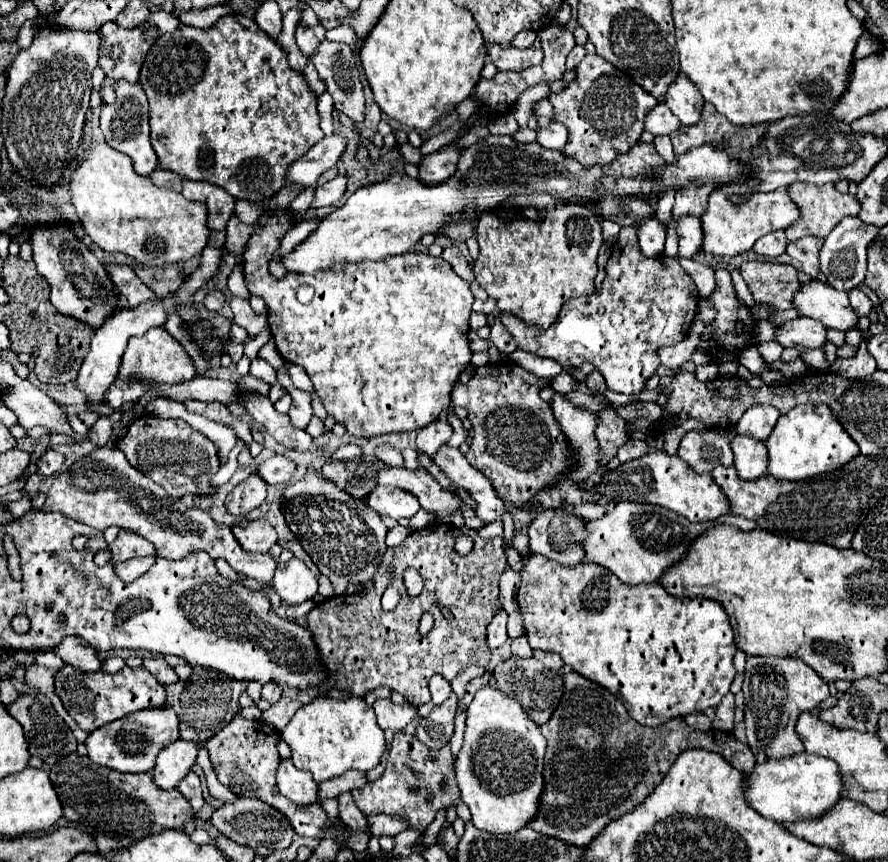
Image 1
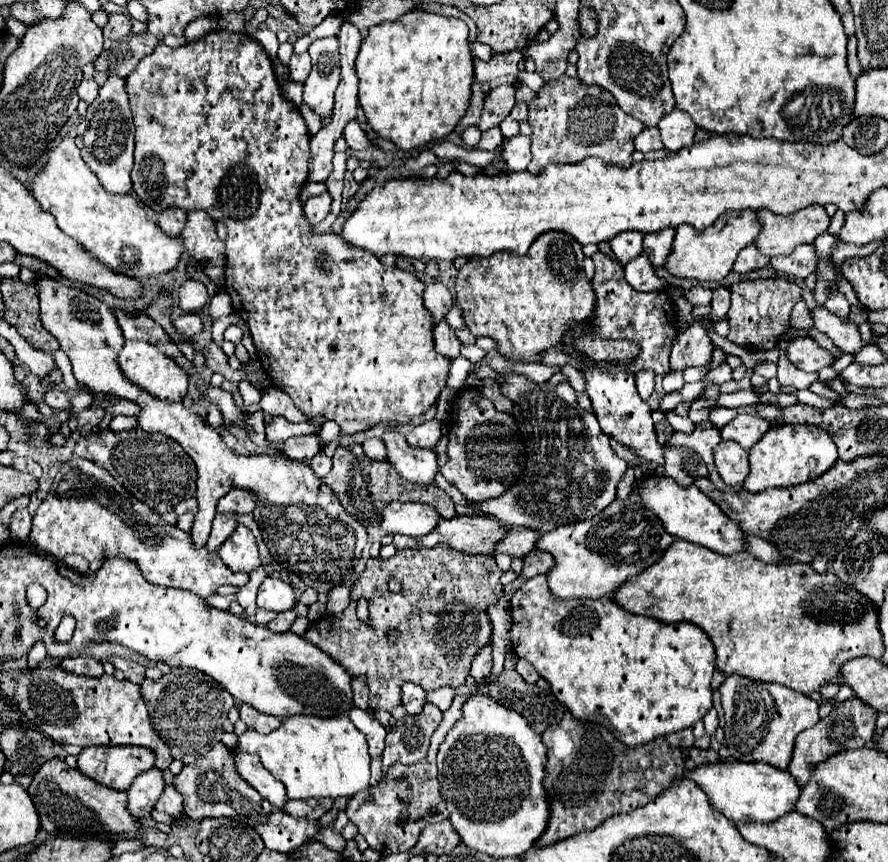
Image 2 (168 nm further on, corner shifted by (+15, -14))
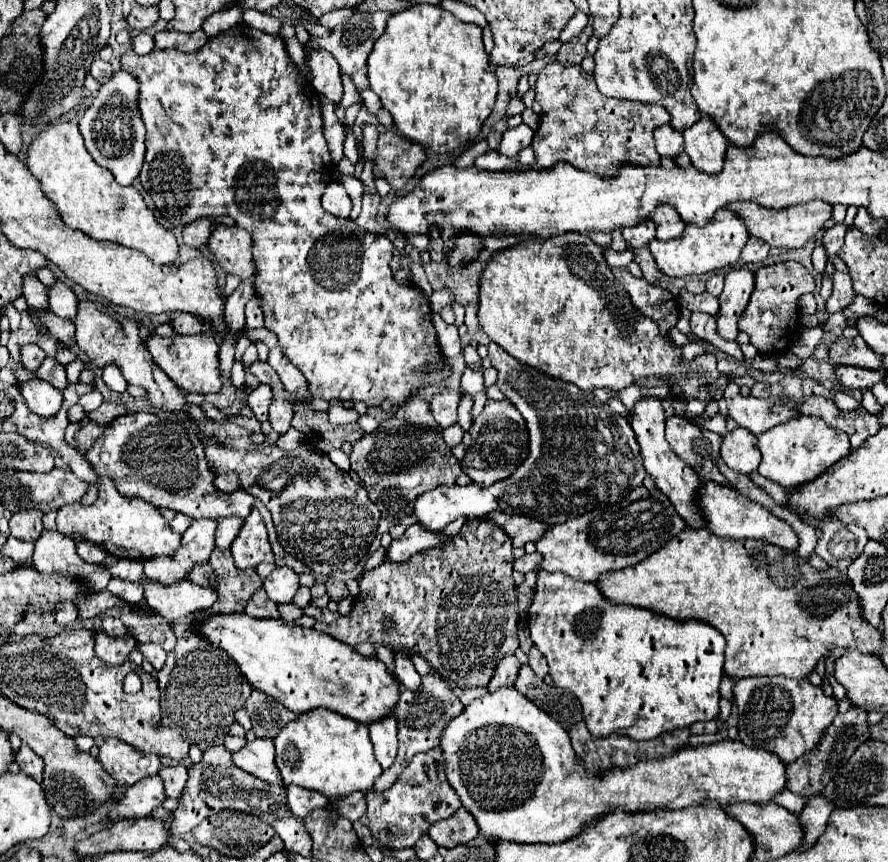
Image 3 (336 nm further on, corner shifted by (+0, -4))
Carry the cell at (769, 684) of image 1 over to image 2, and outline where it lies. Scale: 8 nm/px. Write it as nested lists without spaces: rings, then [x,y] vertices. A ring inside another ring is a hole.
[[[728,675],[720,687],[726,717],[726,745],[738,761],[762,761],[786,769],[792,759],[794,737],[818,723],[818,703],[784,685],[756,683],[742,675]]]

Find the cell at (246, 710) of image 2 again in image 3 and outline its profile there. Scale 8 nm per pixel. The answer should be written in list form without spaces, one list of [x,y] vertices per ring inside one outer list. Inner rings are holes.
[[[253,689],[249,699],[245,701],[245,709],[251,717],[251,725],[255,731],[255,737],[277,737],[277,733],[297,717],[297,713],[289,711],[285,705],[275,701],[273,697]]]

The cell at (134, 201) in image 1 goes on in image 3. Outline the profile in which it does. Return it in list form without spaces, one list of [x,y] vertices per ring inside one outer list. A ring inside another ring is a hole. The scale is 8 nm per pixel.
[[[75,123],[49,125],[45,131],[35,135],[27,149],[25,165],[41,181],[43,193],[55,205],[63,223],[71,229],[83,231],[97,241],[111,241],[137,249],[155,265],[177,261],[179,245],[175,235],[155,221],[153,211],[147,209],[135,187],[121,187],[111,171],[93,161]]]

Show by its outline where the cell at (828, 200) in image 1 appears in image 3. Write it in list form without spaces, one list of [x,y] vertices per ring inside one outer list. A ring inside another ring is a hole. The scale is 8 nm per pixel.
[[[735,201],[731,205],[727,205],[725,209],[733,211],[735,215],[739,215],[745,221],[747,233],[763,239],[765,243],[769,243],[771,247],[787,247],[787,249],[797,249],[803,247],[811,237],[817,235],[817,231],[823,227],[823,223],[827,219],[831,219],[831,205],[823,203],[823,201],[807,201],[803,205],[793,205],[787,209],[761,209],[761,205],[751,203],[751,201]]]

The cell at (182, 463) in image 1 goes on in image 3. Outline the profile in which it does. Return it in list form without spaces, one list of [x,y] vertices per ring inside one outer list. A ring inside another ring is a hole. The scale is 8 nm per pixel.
[[[131,413],[117,417],[105,427],[93,449],[85,453],[97,475],[109,477],[125,497],[137,495],[149,505],[171,509],[191,519],[239,517],[245,519],[255,497],[239,489],[235,493],[219,493],[213,483],[215,474],[208,468],[201,439],[187,429],[185,423],[167,421],[151,413]]]

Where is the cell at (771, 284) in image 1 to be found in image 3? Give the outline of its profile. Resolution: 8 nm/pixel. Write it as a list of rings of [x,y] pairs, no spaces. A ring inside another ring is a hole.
[[[781,261],[769,267],[761,267],[755,273],[755,291],[749,299],[747,309],[739,317],[739,331],[747,333],[751,343],[763,355],[771,355],[789,347],[791,339],[797,333],[797,299],[815,289],[811,273],[797,261]]]

